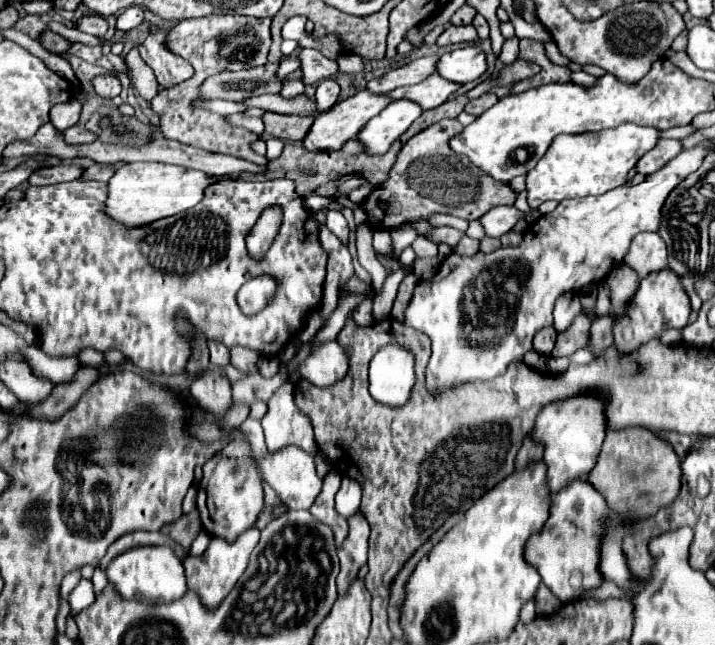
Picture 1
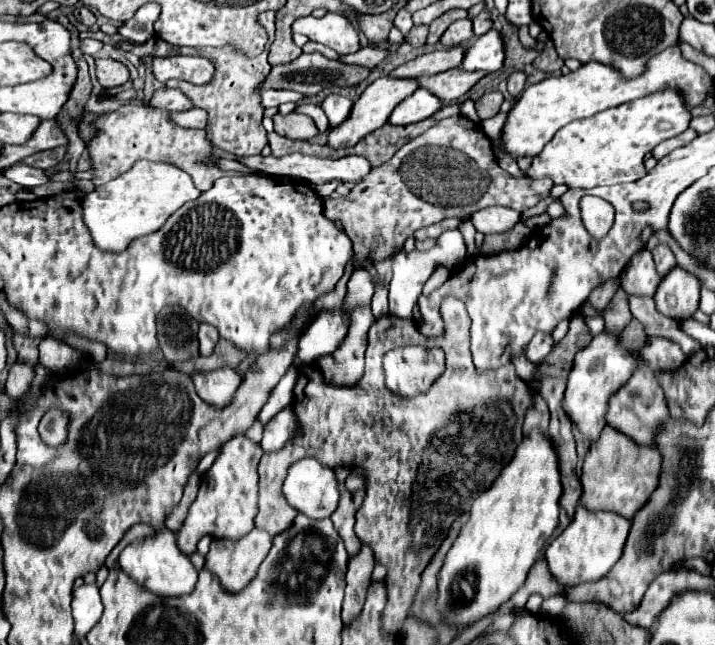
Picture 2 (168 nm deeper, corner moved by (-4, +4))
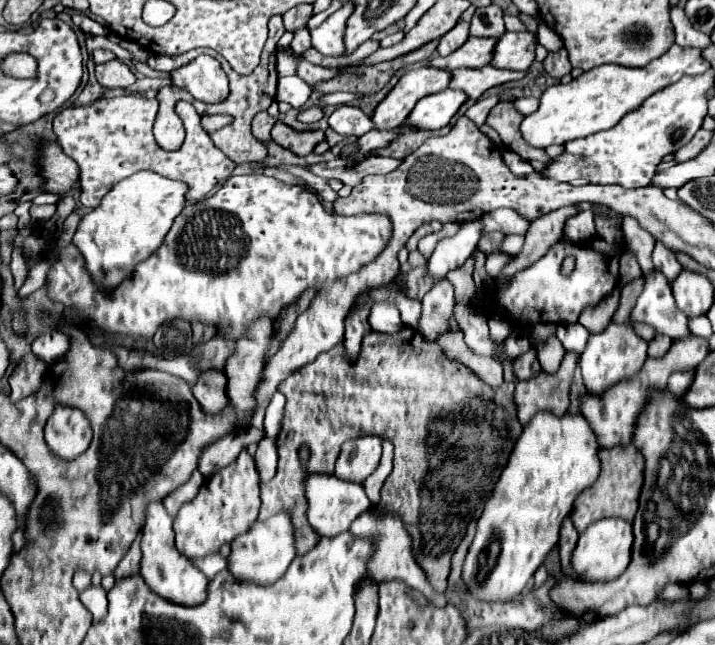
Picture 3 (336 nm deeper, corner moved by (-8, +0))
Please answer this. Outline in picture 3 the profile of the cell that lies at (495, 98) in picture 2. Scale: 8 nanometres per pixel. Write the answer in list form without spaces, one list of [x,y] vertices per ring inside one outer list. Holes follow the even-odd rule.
[[[511,99],[511,101],[501,101],[501,103],[497,103],[497,105],[491,109],[491,113],[489,113],[489,117],[487,117],[487,125],[491,125],[491,127],[499,133],[503,145],[505,145],[507,149],[515,151],[521,159],[525,159],[525,161],[533,161],[533,159],[535,159],[535,161],[541,161],[541,163],[549,163],[551,157],[545,153],[545,149],[531,147],[531,145],[527,145],[525,139],[521,137],[519,125],[521,125],[523,117],[525,117],[525,115],[521,115],[521,113],[513,107],[513,99]]]

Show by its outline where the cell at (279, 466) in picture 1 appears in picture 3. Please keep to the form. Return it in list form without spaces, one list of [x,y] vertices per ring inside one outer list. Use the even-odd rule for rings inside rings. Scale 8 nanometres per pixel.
[[[309,475],[305,479],[305,487],[307,487],[307,501],[309,501],[309,509],[307,509],[307,519],[311,523],[311,527],[315,531],[319,531],[319,535],[339,535],[343,531],[349,531],[351,523],[369,509],[371,501],[367,499],[363,485],[359,483],[351,483],[351,481],[343,481],[335,475]]]

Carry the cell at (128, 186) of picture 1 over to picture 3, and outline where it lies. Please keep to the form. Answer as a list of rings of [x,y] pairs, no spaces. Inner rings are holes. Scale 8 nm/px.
[[[139,171],[117,183],[103,197],[99,207],[79,221],[73,243],[79,247],[87,273],[101,291],[111,295],[123,279],[131,277],[131,271],[135,271],[133,265],[145,261],[157,247],[161,247],[175,217],[185,207],[185,191],[185,183],[167,179],[153,171]]]

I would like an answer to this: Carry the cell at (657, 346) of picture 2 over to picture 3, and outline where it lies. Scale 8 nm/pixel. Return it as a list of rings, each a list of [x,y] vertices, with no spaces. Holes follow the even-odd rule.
[[[611,323],[605,331],[591,335],[589,343],[581,355],[581,373],[585,387],[589,391],[605,391],[607,387],[613,387],[621,379],[629,379],[631,375],[639,373],[643,363],[647,359],[647,341],[643,341],[631,323]]]

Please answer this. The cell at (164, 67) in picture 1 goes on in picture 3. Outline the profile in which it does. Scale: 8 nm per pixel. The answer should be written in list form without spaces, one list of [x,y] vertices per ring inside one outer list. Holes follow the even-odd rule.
[[[199,55],[189,65],[171,73],[173,85],[189,91],[197,101],[221,103],[227,99],[227,75],[219,61],[209,55]]]

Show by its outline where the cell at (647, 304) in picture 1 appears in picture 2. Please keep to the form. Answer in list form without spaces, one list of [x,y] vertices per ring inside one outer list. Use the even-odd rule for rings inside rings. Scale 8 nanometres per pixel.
[[[677,265],[661,279],[655,291],[655,307],[671,319],[691,319],[699,307],[699,287],[699,279]]]

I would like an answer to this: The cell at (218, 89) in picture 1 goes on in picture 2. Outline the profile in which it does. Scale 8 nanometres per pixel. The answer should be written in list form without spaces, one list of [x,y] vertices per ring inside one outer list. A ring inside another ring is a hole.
[[[301,53],[291,63],[271,67],[267,79],[259,87],[259,93],[265,93],[269,89],[293,89],[293,91],[299,91],[303,95],[315,95],[315,93],[323,91],[327,85],[353,87],[353,85],[361,83],[367,75],[369,75],[369,69],[367,67],[361,67],[361,65],[345,65],[345,63],[339,63],[339,61],[331,61],[331,59],[323,57],[321,53],[309,53],[309,55]]]

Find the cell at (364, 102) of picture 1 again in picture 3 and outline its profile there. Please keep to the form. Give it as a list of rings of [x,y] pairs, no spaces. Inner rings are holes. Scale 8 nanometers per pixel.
[[[417,67],[407,71],[397,85],[391,89],[391,93],[377,105],[371,121],[377,129],[393,129],[407,121],[409,113],[413,111],[415,103],[421,97],[439,93],[449,87],[451,73],[441,71],[435,67]]]

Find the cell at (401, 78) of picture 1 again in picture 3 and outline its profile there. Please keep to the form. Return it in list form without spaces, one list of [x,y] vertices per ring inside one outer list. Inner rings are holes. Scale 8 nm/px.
[[[469,37],[463,43],[463,47],[459,47],[447,57],[433,57],[429,65],[437,69],[447,69],[447,71],[453,71],[459,67],[479,69],[491,61],[497,41],[499,41],[497,37]]]

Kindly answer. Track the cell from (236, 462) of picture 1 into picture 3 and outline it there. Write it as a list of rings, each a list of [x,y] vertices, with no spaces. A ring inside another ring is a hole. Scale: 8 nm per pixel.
[[[241,451],[239,457],[227,467],[213,473],[199,489],[199,495],[185,503],[175,521],[175,545],[179,553],[189,559],[205,557],[217,553],[221,545],[231,543],[235,537],[243,535],[259,515],[259,475],[253,463],[253,457],[247,451]]]

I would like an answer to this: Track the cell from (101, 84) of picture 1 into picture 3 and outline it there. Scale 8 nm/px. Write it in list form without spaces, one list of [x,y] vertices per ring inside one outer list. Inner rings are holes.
[[[113,59],[109,63],[103,63],[103,65],[97,65],[95,67],[95,73],[97,73],[97,81],[103,85],[103,87],[109,87],[109,89],[115,89],[115,87],[129,87],[135,83],[135,75],[133,71],[119,59]]]

